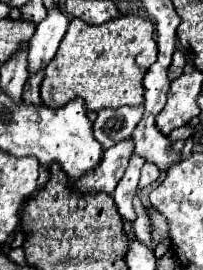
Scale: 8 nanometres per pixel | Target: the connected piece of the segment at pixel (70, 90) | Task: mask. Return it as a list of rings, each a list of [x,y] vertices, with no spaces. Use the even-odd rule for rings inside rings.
[[[120,16],[116,20],[110,20],[100,26],[84,24],[82,20],[74,18],[68,26],[66,36],[60,42],[60,48],[52,62],[46,66],[46,76],[40,86],[42,102],[48,108],[62,108],[74,98],[82,98],[92,112],[100,112],[104,108],[120,108],[120,106],[140,106],[144,102],[144,86],[142,80],[148,72],[148,68],[154,64],[158,54],[156,42],[154,42],[154,28],[152,22],[140,18],[140,16]]]

